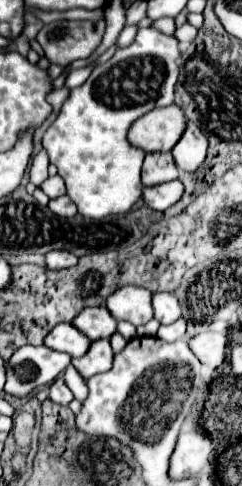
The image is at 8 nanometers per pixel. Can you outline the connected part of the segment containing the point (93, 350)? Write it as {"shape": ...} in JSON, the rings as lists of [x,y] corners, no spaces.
{"shape":[[[94,340],[90,344],[90,352],[86,352],[86,356],[82,358],[74,358],[72,364],[76,366],[76,370],[80,372],[82,378],[90,378],[94,374],[106,372],[112,368],[112,348],[110,348],[110,340]]]}

